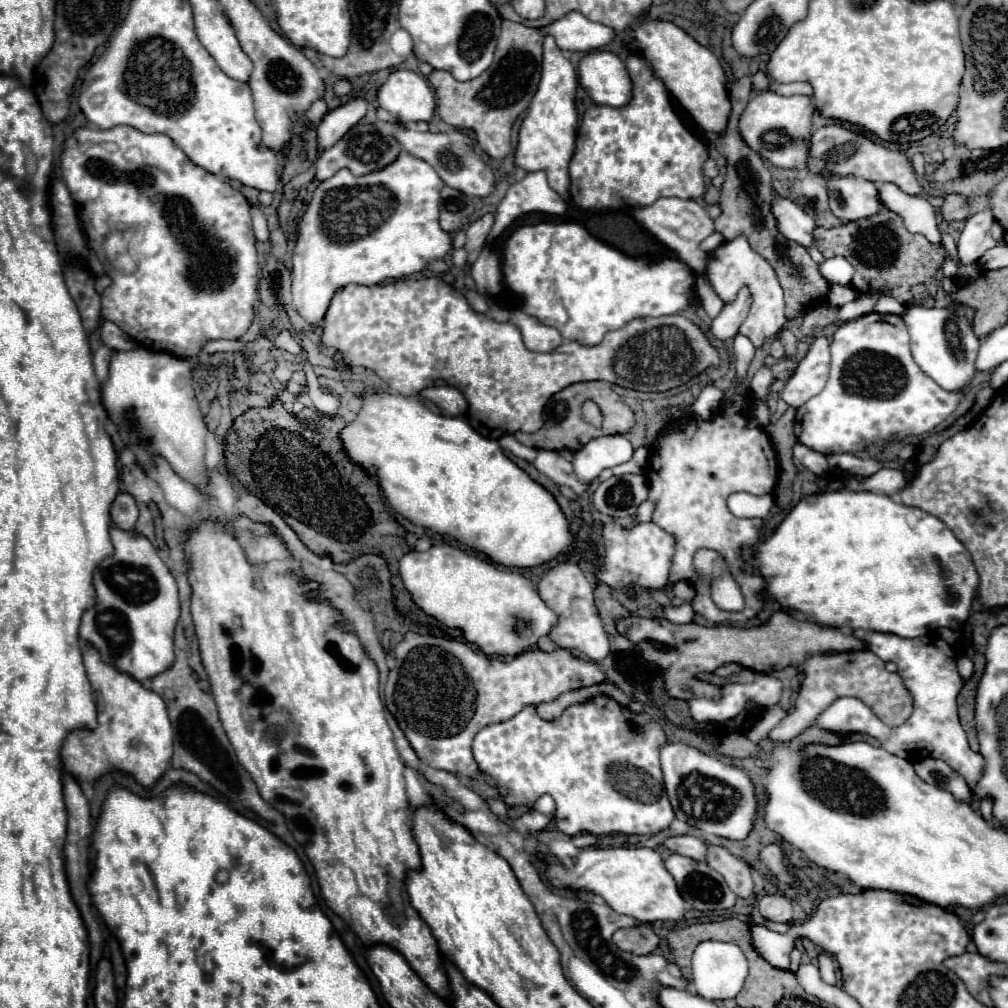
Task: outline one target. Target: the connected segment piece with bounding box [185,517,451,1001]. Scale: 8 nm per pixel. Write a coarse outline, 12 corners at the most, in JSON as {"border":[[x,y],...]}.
{"border":[[273,527],[185,543],[219,719],[365,947],[451,1001],[379,673]]}

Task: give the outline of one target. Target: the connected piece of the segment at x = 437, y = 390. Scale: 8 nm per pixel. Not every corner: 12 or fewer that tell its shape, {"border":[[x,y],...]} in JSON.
{"border":[[455,387],[419,393],[445,415],[465,415],[467,401]]}

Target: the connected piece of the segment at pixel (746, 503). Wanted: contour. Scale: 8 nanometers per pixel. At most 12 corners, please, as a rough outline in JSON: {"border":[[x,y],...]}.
{"border":[[733,493],[727,503],[735,517],[765,517],[773,495]]}

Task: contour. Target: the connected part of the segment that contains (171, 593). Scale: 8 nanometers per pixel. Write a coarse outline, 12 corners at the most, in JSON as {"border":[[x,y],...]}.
{"border":[[111,527],[79,635],[147,683],[175,661],[177,585]]}

